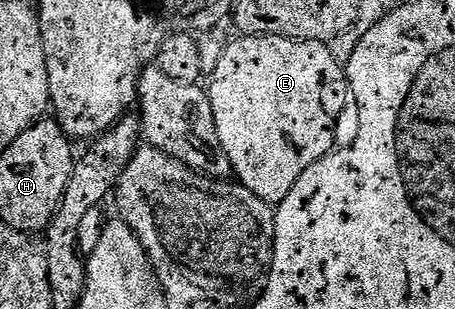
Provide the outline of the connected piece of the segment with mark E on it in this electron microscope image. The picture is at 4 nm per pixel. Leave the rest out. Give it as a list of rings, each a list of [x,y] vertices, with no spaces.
[[[242,35],[237,38],[222,53],[218,66],[214,69],[214,82],[208,85],[210,102],[212,103],[212,115],[216,119],[216,131],[220,135],[220,143],[230,160],[230,167],[233,176],[242,184],[245,189],[252,191],[260,199],[264,199],[271,205],[277,207],[281,201],[288,199],[288,191],[296,187],[296,179],[312,167],[321,157],[327,157],[335,148],[334,145],[334,117],[330,114],[330,100],[337,95],[341,89],[347,88],[348,82],[344,76],[343,66],[332,59],[329,44],[321,41],[293,41],[291,37],[267,37],[265,35]]]

